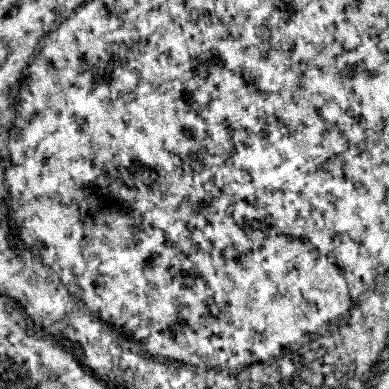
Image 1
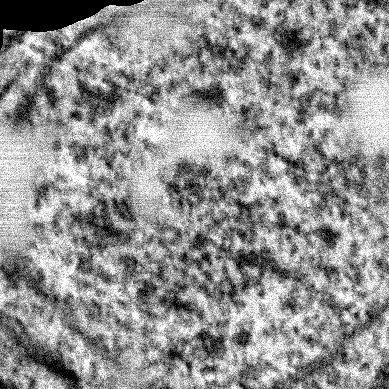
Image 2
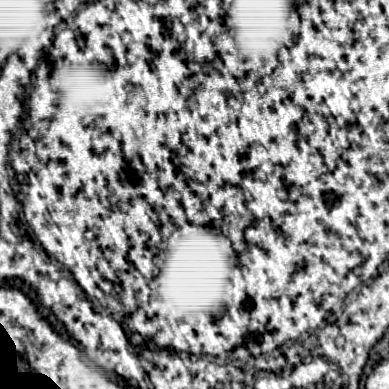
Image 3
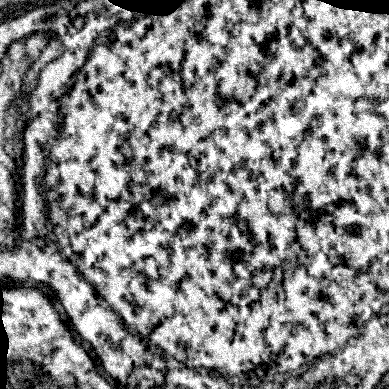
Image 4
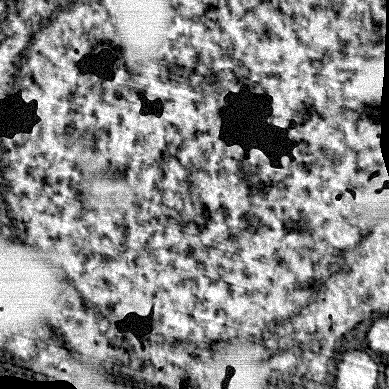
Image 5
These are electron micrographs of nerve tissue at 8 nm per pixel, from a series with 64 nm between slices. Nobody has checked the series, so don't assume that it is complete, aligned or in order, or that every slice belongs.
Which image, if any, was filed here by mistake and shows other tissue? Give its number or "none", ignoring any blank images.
none

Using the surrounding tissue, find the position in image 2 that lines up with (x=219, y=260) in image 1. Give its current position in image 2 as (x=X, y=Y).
(x=214, y=294)

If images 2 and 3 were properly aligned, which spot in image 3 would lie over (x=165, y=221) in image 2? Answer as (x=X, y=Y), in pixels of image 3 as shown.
(x=168, y=188)

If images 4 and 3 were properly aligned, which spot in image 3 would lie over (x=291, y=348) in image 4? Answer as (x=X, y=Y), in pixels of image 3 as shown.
(x=277, y=320)

